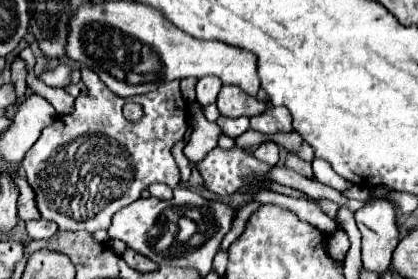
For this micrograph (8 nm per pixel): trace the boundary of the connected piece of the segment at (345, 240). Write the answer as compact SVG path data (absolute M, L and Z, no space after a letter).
M337 229L329 239L327 239L327 253L331 255L333 261L343 261L349 251L349 237L343 229Z

